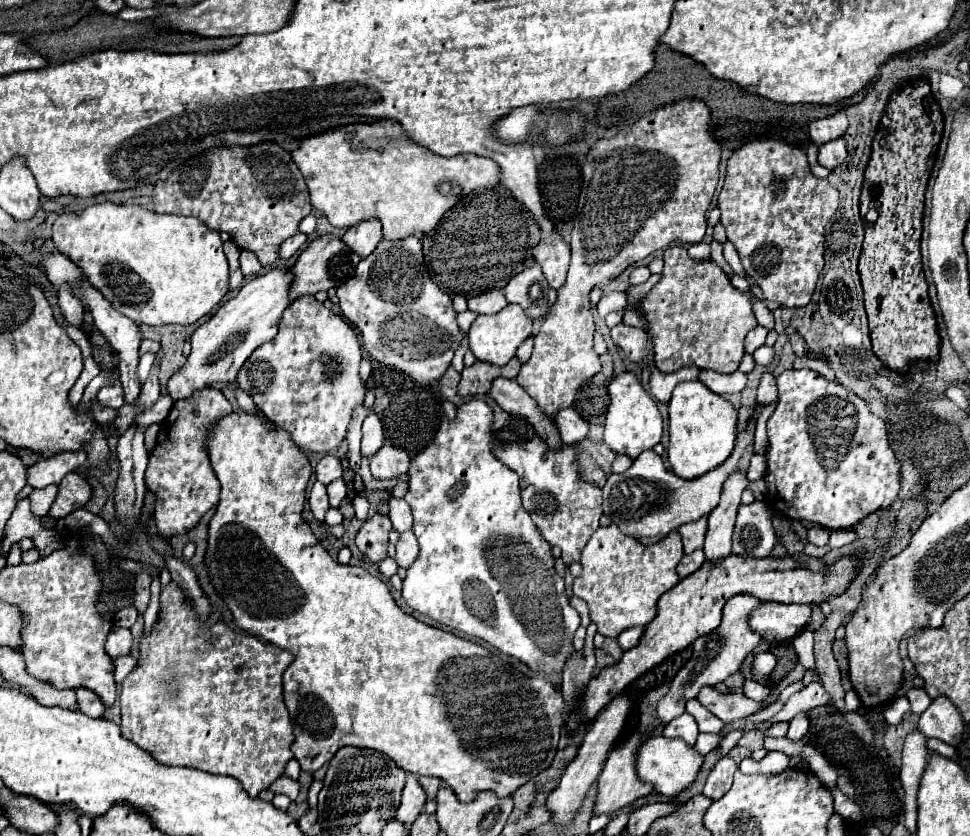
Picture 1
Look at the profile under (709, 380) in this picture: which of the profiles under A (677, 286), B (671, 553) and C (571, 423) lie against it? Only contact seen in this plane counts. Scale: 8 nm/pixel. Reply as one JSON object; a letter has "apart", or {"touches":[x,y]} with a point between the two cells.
{"A":{"touches":[718,371]},"B":"apart","C":"apart"}

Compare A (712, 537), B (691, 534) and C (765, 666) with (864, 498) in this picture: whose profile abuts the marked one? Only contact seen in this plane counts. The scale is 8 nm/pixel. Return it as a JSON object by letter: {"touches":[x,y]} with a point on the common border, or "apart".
{"A":{"touches":[766,488]},"B":"apart","C":"apart"}

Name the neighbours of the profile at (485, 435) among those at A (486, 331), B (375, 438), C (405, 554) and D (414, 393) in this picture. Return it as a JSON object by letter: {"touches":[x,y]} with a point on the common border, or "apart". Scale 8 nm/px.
{"A":"apart","B":"apart","C":{"touches":[418,548]},"D":{"touches":[430,439]}}

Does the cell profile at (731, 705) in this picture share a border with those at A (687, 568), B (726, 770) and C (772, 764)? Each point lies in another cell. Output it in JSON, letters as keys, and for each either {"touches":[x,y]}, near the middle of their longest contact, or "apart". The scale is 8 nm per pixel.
{"A":"apart","B":"apart","C":"apart"}

